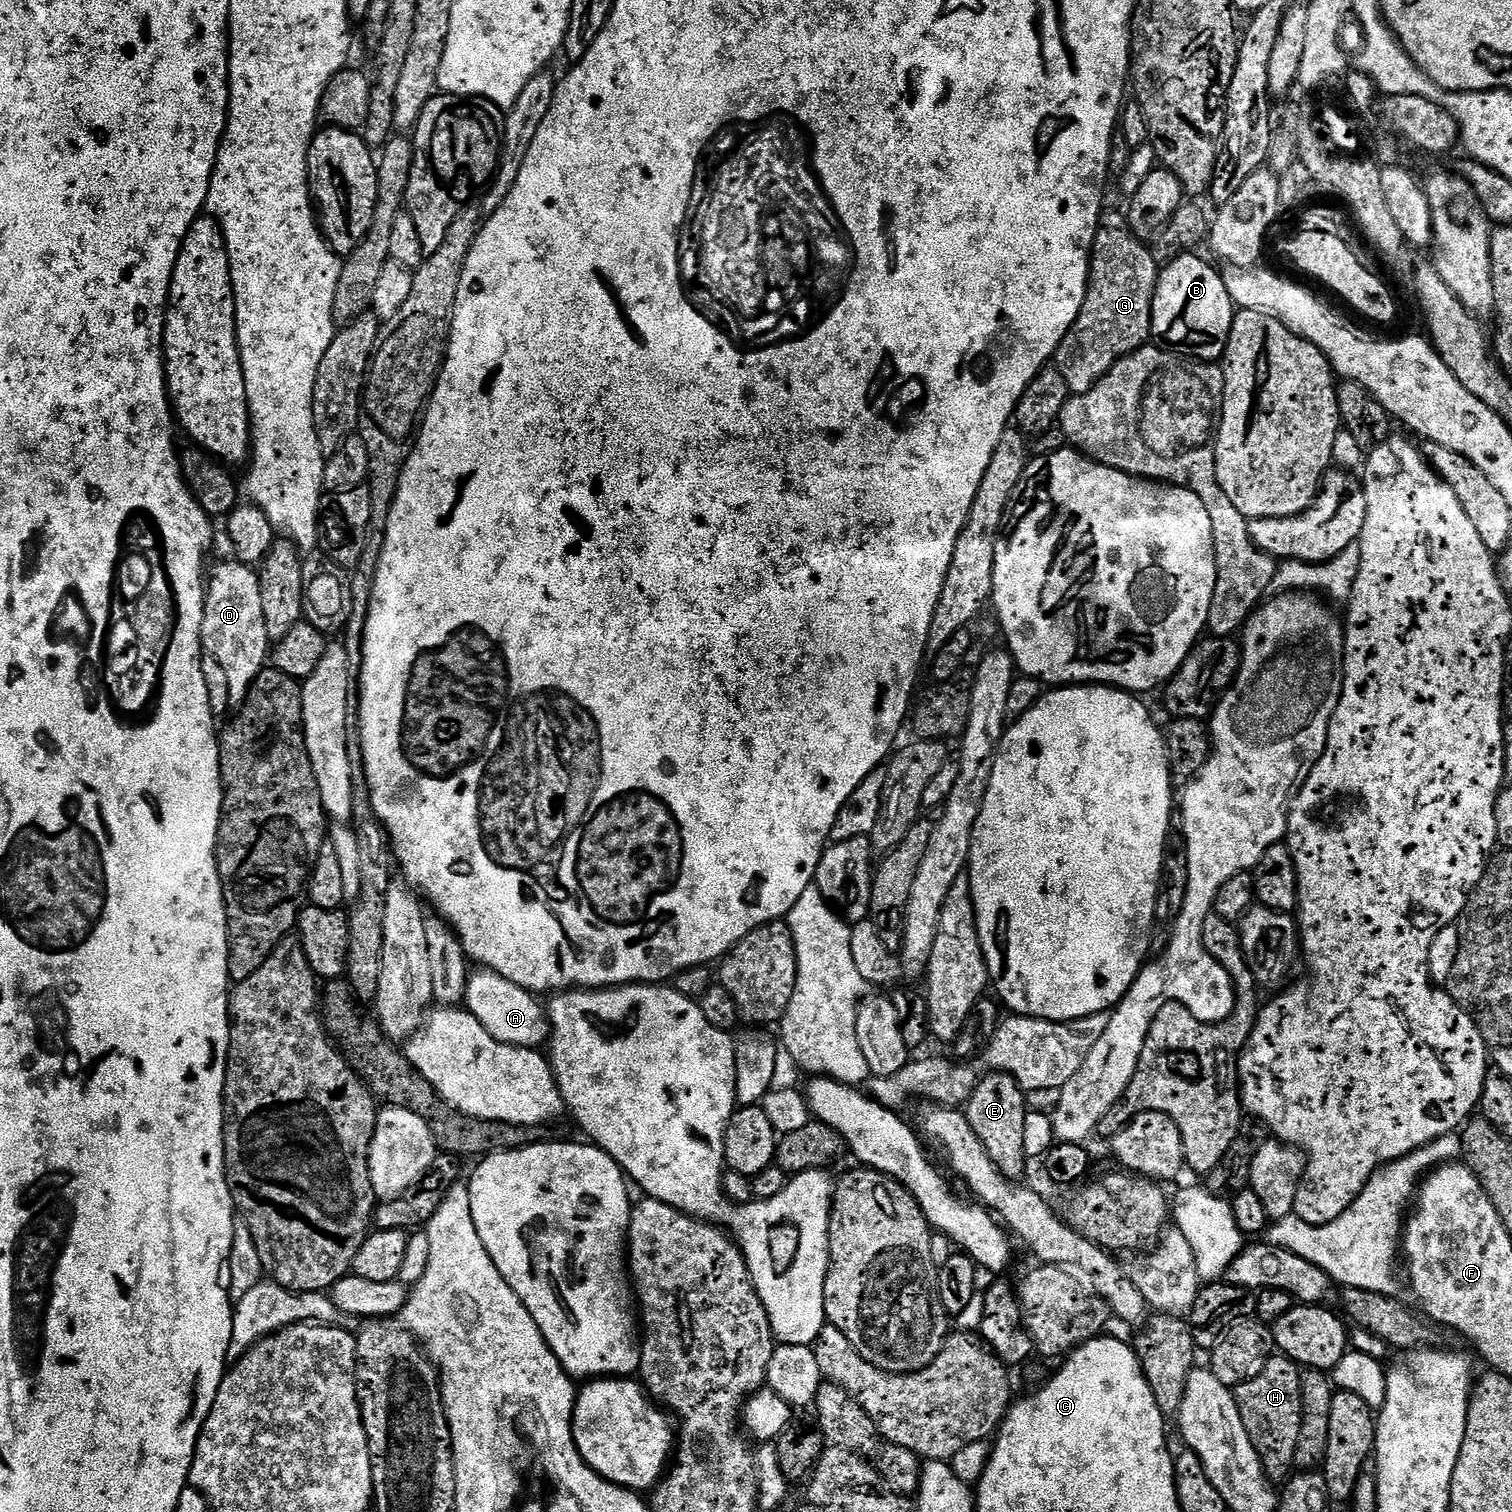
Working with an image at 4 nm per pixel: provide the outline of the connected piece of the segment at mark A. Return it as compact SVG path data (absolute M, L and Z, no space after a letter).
M473 971L464 985L463 1003L466 1011L478 1018L478 1022L486 1026L486 1030L495 1040L519 1048L539 1049L549 1039L548 1014L545 1005L536 1000L539 999L533 993L502 978L497 972Z

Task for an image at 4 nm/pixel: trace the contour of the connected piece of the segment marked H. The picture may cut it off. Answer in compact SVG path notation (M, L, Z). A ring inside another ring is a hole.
M1274 1354L1258 1378L1242 1382L1234 1390L1236 1405L1242 1414L1242 1426L1246 1426L1246 1434L1250 1434L1250 1442L1254 1442L1264 1472L1272 1482L1287 1481L1296 1468L1298 1434L1302 1434L1301 1371L1301 1365L1287 1356Z

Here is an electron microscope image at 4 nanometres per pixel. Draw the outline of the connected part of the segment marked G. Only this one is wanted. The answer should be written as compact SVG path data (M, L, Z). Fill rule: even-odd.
M1110 208L1101 213L1099 230L1095 234L1092 257L1089 260L1087 296L1083 300L1078 318L1062 338L1054 357L1054 367L1062 374L1062 378L1066 378L1071 395L1081 396L1089 392L1123 356L1137 352L1153 339L1152 306L1160 262L1156 260L1157 255L1147 248L1149 247L1133 234L1127 215L1123 211L1118 212Z

